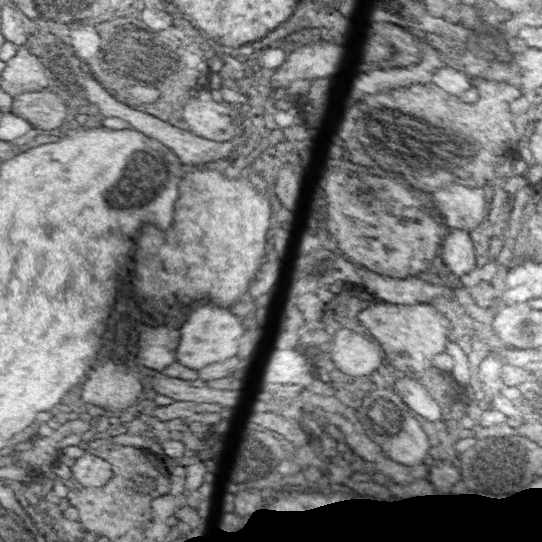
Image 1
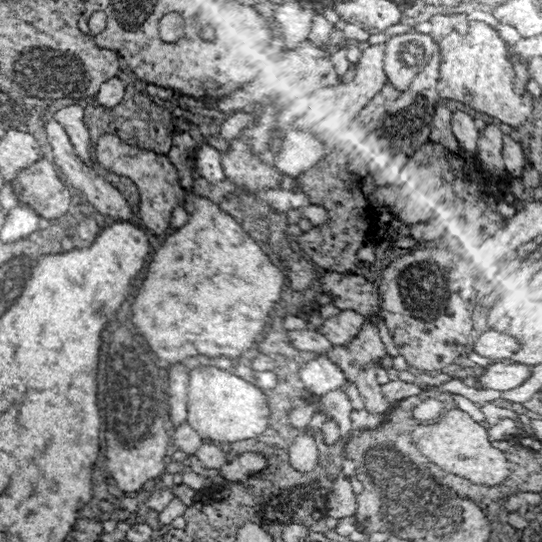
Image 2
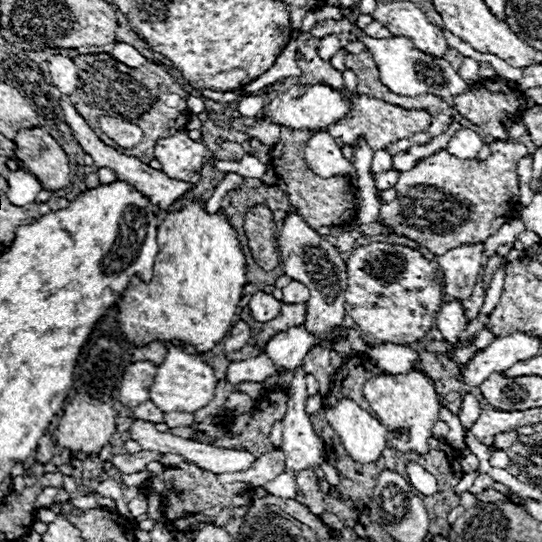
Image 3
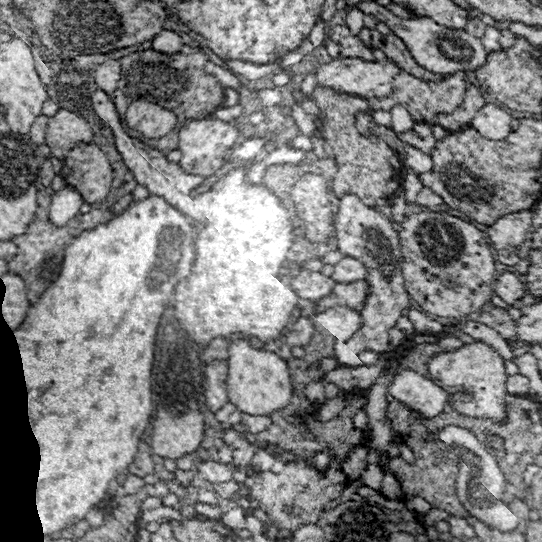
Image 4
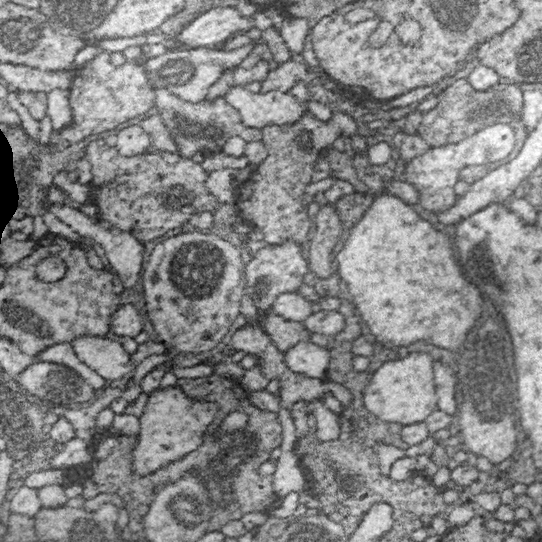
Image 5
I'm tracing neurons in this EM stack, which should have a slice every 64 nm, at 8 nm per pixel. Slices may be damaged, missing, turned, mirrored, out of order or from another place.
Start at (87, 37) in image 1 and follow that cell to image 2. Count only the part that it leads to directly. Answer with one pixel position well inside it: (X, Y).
(73, 118)

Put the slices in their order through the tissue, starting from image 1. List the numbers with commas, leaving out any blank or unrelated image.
1, 3, 4, 5, 2

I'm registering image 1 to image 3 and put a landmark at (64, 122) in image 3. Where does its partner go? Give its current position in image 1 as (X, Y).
(75, 83)

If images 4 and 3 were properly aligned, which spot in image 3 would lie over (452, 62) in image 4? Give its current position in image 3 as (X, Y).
(424, 84)

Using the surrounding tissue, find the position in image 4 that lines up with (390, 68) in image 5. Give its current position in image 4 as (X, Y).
(252, 30)

